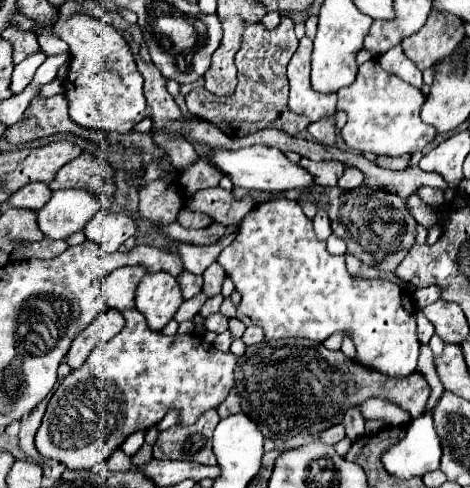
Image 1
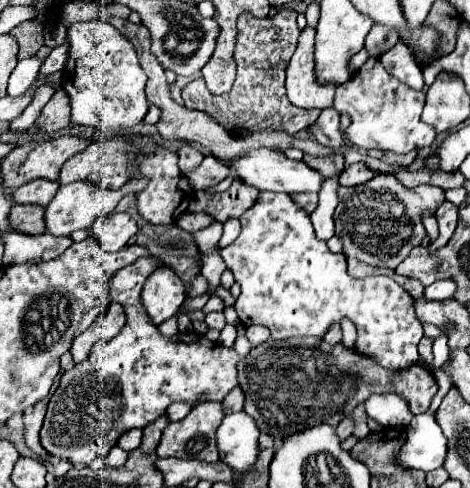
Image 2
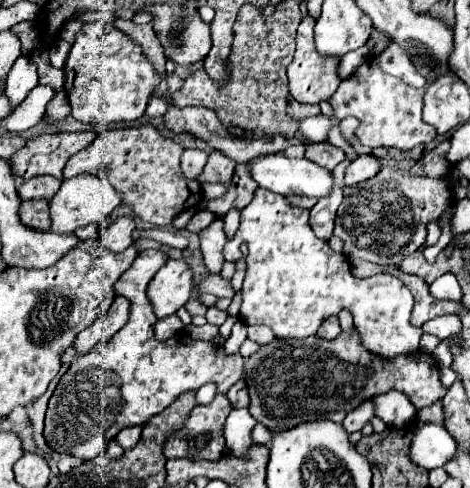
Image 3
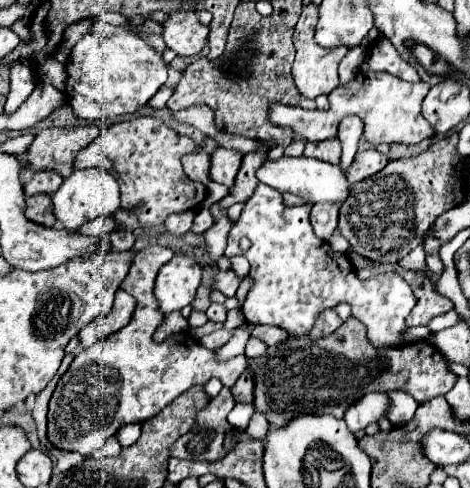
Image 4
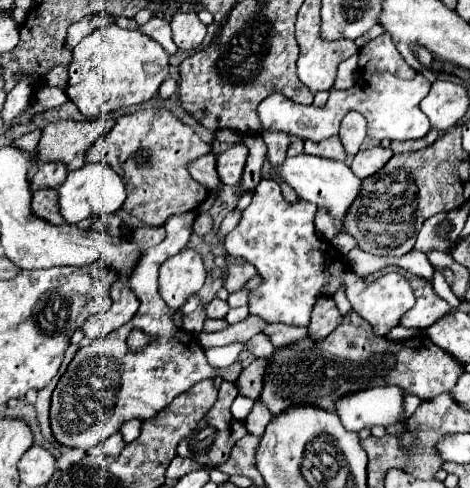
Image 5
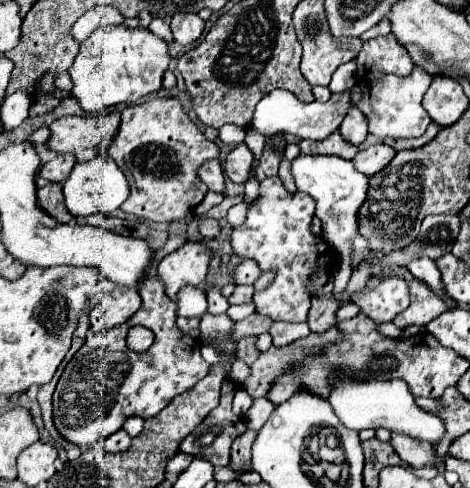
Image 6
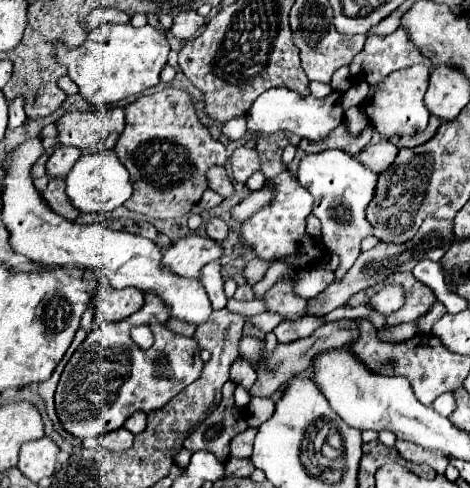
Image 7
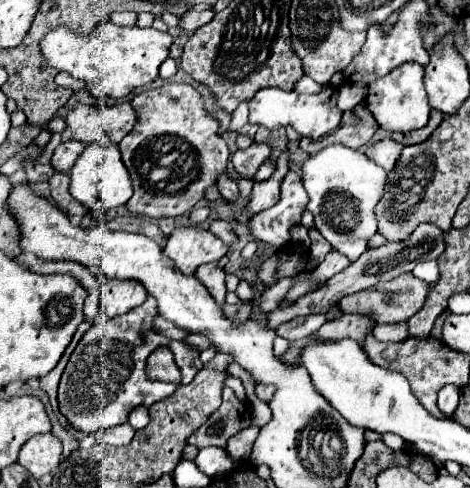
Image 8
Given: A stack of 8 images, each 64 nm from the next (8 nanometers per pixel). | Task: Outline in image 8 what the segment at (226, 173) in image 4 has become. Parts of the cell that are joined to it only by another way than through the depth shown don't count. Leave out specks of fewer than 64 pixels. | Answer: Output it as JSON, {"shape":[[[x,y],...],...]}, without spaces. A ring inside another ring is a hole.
{"shape":[[[250,144],[246,150],[236,150],[232,154],[232,164],[234,164],[234,170],[238,172],[238,176],[242,178],[252,178],[260,164],[270,156],[270,148],[268,144]]]}

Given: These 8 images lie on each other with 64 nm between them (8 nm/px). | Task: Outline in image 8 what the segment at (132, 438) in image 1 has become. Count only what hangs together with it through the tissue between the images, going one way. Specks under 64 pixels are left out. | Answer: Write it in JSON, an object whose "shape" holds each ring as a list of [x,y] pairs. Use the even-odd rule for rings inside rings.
{"shape":[[[138,406],[130,412],[128,416],[128,424],[134,428],[134,430],[142,430],[146,424],[148,424],[148,410],[144,406]]]}

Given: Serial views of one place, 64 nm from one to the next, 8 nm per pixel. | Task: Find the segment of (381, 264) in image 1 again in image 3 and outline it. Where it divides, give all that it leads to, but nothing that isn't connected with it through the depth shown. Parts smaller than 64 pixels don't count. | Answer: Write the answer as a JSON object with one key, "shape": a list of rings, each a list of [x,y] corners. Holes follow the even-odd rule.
{"shape":[[[448,140],[424,154],[410,172],[382,168],[374,178],[354,186],[344,186],[344,200],[336,212],[334,234],[344,242],[348,258],[362,258],[382,266],[398,266],[426,240],[426,224],[438,220],[452,198],[446,180],[450,164],[444,160]]]}

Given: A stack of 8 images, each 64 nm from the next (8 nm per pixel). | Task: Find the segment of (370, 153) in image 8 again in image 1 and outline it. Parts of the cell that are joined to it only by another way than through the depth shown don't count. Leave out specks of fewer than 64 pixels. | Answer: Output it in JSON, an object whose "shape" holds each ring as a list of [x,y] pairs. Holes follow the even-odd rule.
{"shape":[[[346,168],[338,180],[338,186],[342,190],[352,190],[352,188],[358,188],[362,184],[364,184],[364,176],[360,176],[360,172],[356,172],[356,168]]]}

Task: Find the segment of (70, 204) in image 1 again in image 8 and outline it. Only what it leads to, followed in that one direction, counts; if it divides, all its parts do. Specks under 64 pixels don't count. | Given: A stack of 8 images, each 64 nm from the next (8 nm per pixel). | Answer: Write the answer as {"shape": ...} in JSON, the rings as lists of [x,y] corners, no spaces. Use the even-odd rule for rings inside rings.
{"shape":[[[90,144],[84,148],[74,168],[70,170],[70,194],[88,210],[112,210],[128,202],[132,196],[130,174],[120,160],[116,144]]]}

